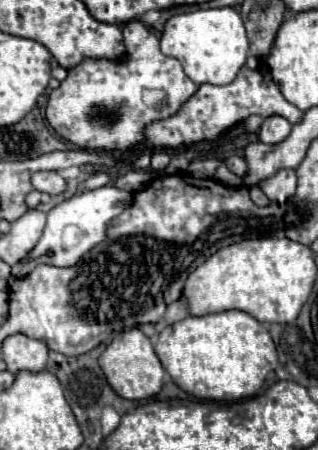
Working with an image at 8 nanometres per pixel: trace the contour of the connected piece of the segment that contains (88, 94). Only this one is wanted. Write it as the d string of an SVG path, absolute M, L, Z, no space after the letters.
M130 21L124 25L124 43L128 49L128 59L122 63L114 61L96 61L86 59L80 65L68 69L68 77L54 89L48 97L46 119L50 127L72 145L86 149L86 151L124 151L144 141L144 129L154 121L164 121L180 111L180 107L198 91L198 85L192 83L182 65L172 59L164 57L160 51L158 37L146 29L142 21Z

